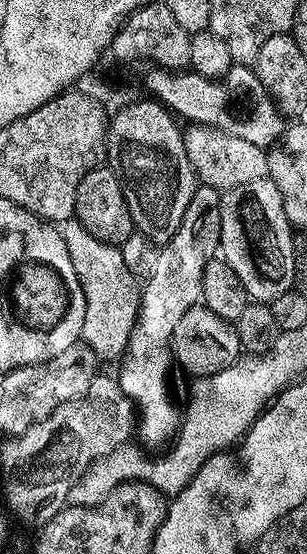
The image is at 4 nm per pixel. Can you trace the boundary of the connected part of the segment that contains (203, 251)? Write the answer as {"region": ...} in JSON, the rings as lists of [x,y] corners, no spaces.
{"region":[[[196,187],[177,234],[173,234],[168,244],[160,247],[157,266],[139,293],[137,322],[127,343],[127,351],[118,365],[117,379],[119,389],[131,399],[137,413],[137,436],[144,440],[144,445],[166,445],[179,430],[181,408],[171,401],[171,388],[167,385],[173,369],[171,335],[177,322],[181,322],[181,314],[202,301],[201,282],[205,278],[205,266],[216,259],[219,252],[220,199],[220,189]]]}

